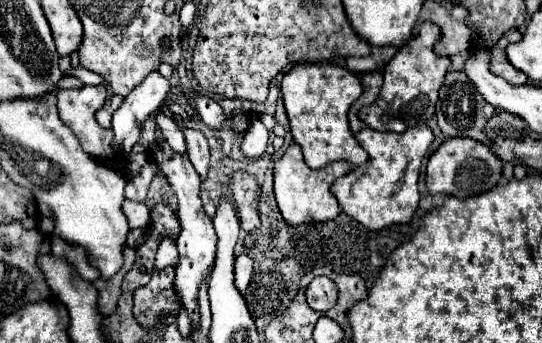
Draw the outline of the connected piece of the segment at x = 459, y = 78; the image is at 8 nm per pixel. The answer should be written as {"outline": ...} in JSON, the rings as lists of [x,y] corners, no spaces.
{"outline":[[[456,69],[448,71],[446,81],[440,89],[438,103],[436,103],[438,125],[446,133],[446,137],[470,137],[480,143],[492,145],[492,141],[486,135],[486,125],[496,113],[498,113],[496,107],[492,107],[488,101],[484,101],[484,97],[476,91],[476,87],[472,87],[472,81],[468,79],[468,75],[464,71],[456,71]]]}

